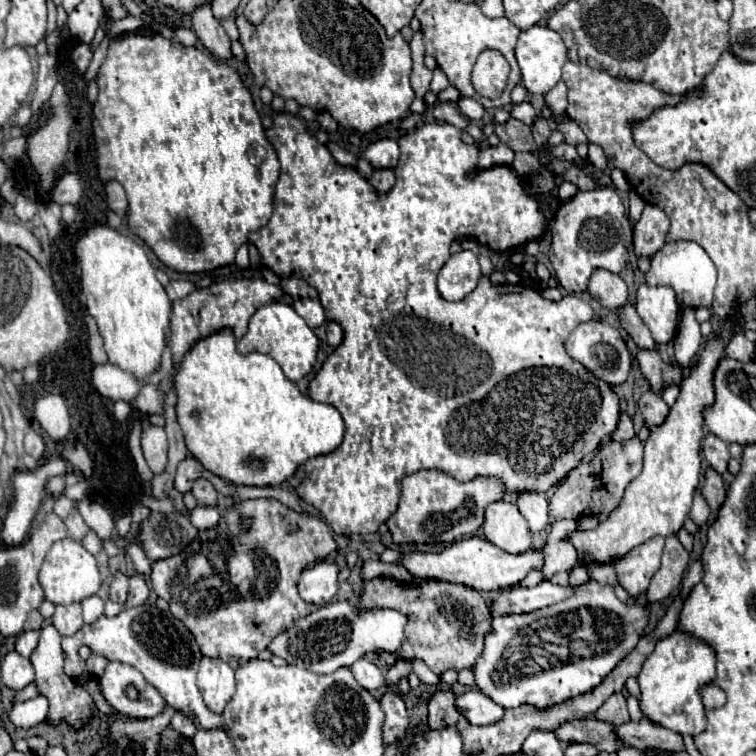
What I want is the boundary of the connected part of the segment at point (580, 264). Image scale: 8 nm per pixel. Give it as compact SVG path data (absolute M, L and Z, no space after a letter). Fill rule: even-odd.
M611 188L577 192L551 220L551 236L549 260L555 268L555 276L567 292L575 294L587 292L587 280L595 268L619 274L625 268L633 246L633 226L627 220L621 198Z

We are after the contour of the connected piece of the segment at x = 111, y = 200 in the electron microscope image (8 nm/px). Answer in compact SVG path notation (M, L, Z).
M109 180L105 182L105 192L107 192L107 204L109 208L119 214L121 218L125 218L127 214L127 198L125 198L125 190L117 180Z

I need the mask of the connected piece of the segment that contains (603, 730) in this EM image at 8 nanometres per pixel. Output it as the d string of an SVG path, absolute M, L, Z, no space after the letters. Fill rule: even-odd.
M595 718L567 722L559 726L555 734L559 740L569 744L571 742L593 744L599 752L619 752L621 748L627 748L627 744L619 744L619 740L615 740L615 726Z

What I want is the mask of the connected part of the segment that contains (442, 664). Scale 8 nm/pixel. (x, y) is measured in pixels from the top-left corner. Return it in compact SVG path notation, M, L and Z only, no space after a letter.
M375 578L365 582L363 608L395 608L409 614L409 624L405 630L405 642L397 654L379 652L379 660L387 666L393 666L397 658L421 658L435 674L443 674L449 668L473 668L475 660L483 650L483 636L491 630L491 614L481 598L481 594L469 586L449 584L439 580L427 580L421 586L399 584L397 580Z

